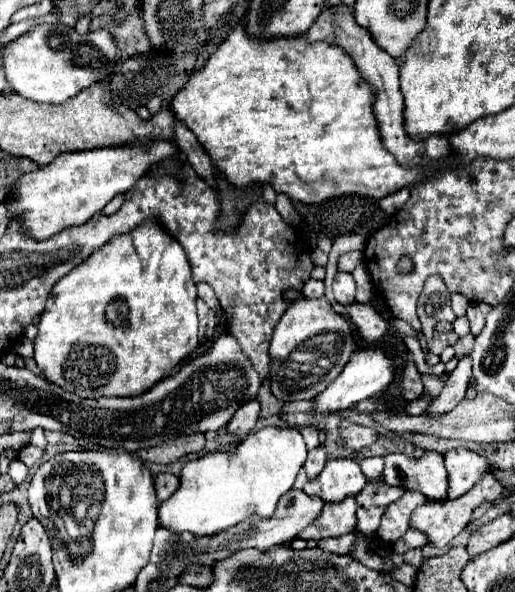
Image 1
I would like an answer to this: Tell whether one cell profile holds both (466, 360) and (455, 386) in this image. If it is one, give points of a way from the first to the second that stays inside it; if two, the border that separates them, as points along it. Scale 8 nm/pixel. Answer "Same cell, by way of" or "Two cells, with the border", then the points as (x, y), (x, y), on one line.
Same cell, by way of (461, 375)

